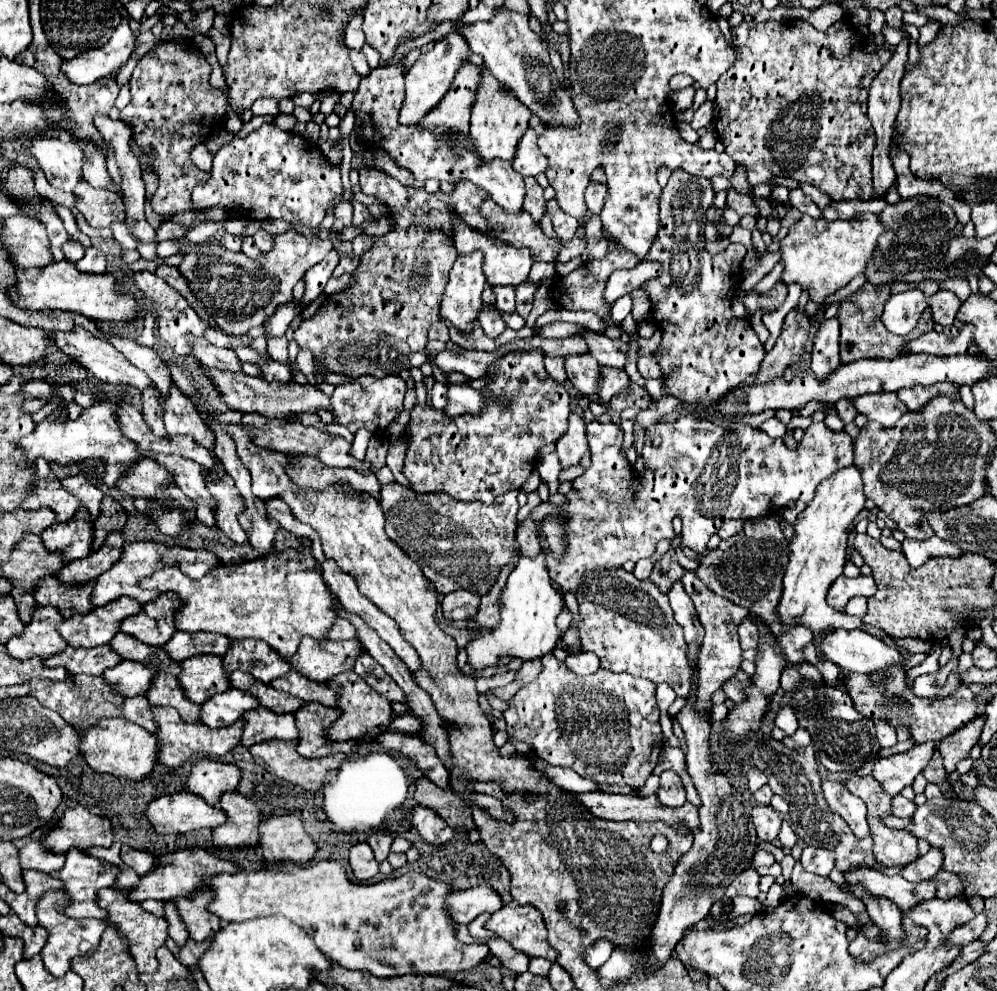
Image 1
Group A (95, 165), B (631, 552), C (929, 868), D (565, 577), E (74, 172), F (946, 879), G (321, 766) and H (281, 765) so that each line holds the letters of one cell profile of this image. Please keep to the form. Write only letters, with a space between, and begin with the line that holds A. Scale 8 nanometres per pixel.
A
B D
C
E
F
G H

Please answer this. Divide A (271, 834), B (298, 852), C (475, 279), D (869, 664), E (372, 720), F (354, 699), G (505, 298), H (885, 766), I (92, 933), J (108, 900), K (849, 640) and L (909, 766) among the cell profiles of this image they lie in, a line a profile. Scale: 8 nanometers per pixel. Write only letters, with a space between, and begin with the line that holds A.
A B
C
D K
E F
G
H L
I
J

